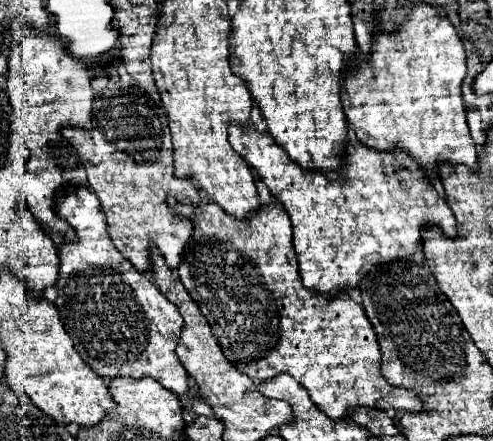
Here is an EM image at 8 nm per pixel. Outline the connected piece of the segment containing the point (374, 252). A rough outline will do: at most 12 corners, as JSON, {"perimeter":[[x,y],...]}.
{"perimeter":[[268,133],[232,149],[288,213],[302,283],[356,289],[452,209],[400,151],[296,167]]}

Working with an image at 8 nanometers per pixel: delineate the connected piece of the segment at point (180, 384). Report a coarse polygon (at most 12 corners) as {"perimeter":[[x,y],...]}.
{"perimeter":[[56,195],[78,233],[56,309],[104,379],[176,395],[182,315],[114,247],[98,197]]}

